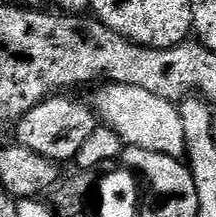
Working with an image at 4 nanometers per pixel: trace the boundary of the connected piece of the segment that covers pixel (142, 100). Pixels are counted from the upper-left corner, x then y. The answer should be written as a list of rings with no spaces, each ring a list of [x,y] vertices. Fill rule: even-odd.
[[[103,83],[102,88],[92,99],[92,107],[101,123],[116,133],[121,138],[123,145],[132,148],[154,150],[156,154],[168,154],[177,158],[185,157],[184,122],[180,118],[177,107],[164,98],[156,98],[148,90],[139,90],[137,86],[124,86],[123,84]]]

